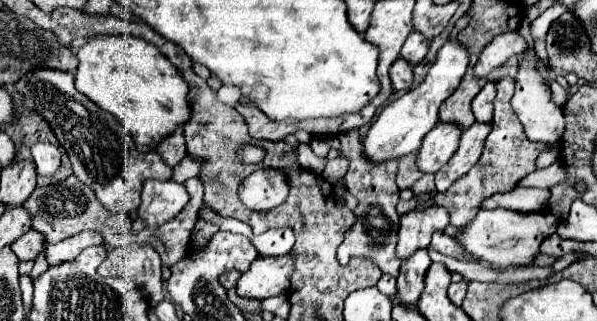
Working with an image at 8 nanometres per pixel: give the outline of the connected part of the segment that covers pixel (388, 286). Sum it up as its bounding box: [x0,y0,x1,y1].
[377,275,395,299]

